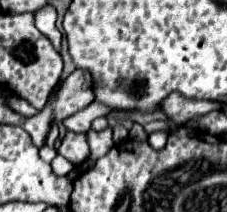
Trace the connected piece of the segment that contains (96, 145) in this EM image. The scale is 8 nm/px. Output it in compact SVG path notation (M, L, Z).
M108 127L103 131L90 129L87 132L87 141L90 148L89 160L95 162L98 158L106 155L115 143L112 139L113 129Z

